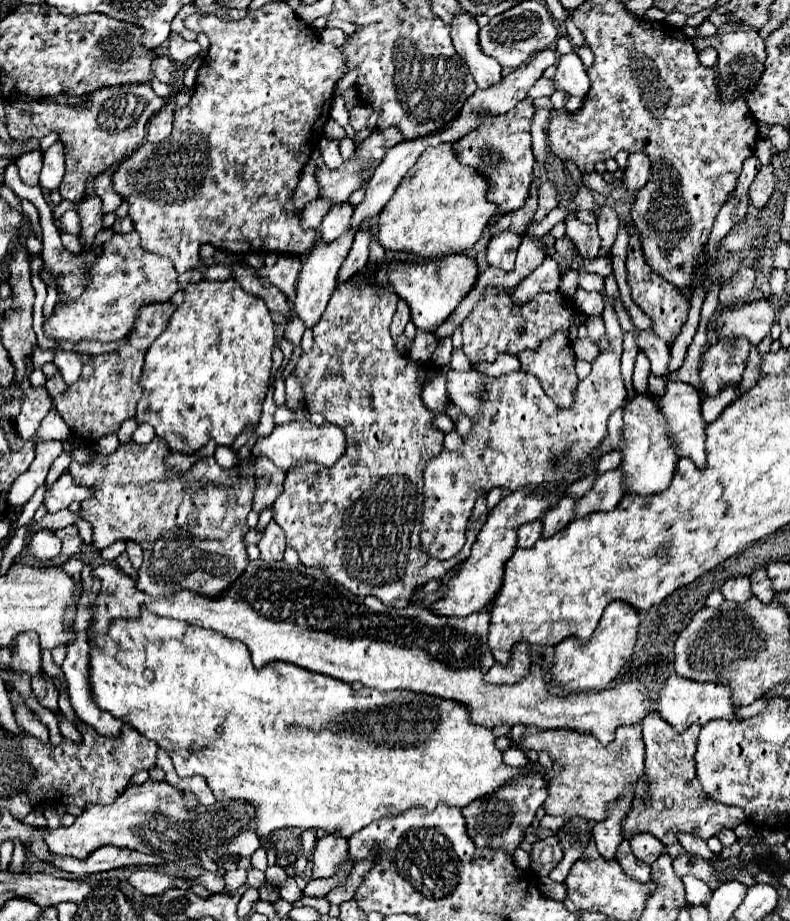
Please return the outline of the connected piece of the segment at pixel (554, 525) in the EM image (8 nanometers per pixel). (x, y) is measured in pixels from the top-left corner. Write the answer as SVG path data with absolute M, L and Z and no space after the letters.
M563 496L559 500L559 504L555 508L551 508L543 518L543 532L541 532L541 538L549 538L551 534L559 532L563 526L567 526L571 522L571 516L573 516L573 506L575 506L577 500L569 498L569 496Z

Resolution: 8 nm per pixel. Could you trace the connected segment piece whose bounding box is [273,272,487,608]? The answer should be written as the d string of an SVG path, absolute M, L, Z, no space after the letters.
M373 272L363 280L355 276L335 288L327 310L313 328L313 348L303 352L295 366L295 374L303 386L305 408L323 414L327 422L345 432L347 452L331 468L315 464L291 468L287 472L285 490L273 504L273 520L285 532L287 546L297 550L301 564L323 570L331 580L359 596L373 594L387 606L403 608L411 602L415 590L423 588L433 578L443 578L469 556L471 544L487 520L487 506L485 496L481 496L467 524L463 550L455 558L439 562L423 552L419 542L423 468L441 454L443 432L431 428L433 414L421 402L421 386L417 382L419 362L401 356L389 334L399 296L391 288L379 286L371 274Z

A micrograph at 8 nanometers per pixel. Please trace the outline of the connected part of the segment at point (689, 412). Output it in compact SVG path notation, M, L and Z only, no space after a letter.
M669 380L667 382L667 390L661 396L661 412L667 418L667 436L673 440L675 448L677 448L677 456L685 456L689 460L693 460L695 466L703 468L705 466L705 420L701 418L701 398L697 394L697 390L681 380Z

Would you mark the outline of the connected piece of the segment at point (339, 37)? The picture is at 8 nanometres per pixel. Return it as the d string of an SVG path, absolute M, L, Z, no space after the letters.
M325 28L325 30L321 32L321 36L319 36L319 38L321 38L321 42L329 42L329 44L333 44L333 46L341 48L341 44L343 44L349 36L347 36L347 34L343 34L341 30L335 30L335 28L333 28L333 30L327 30L327 28Z

